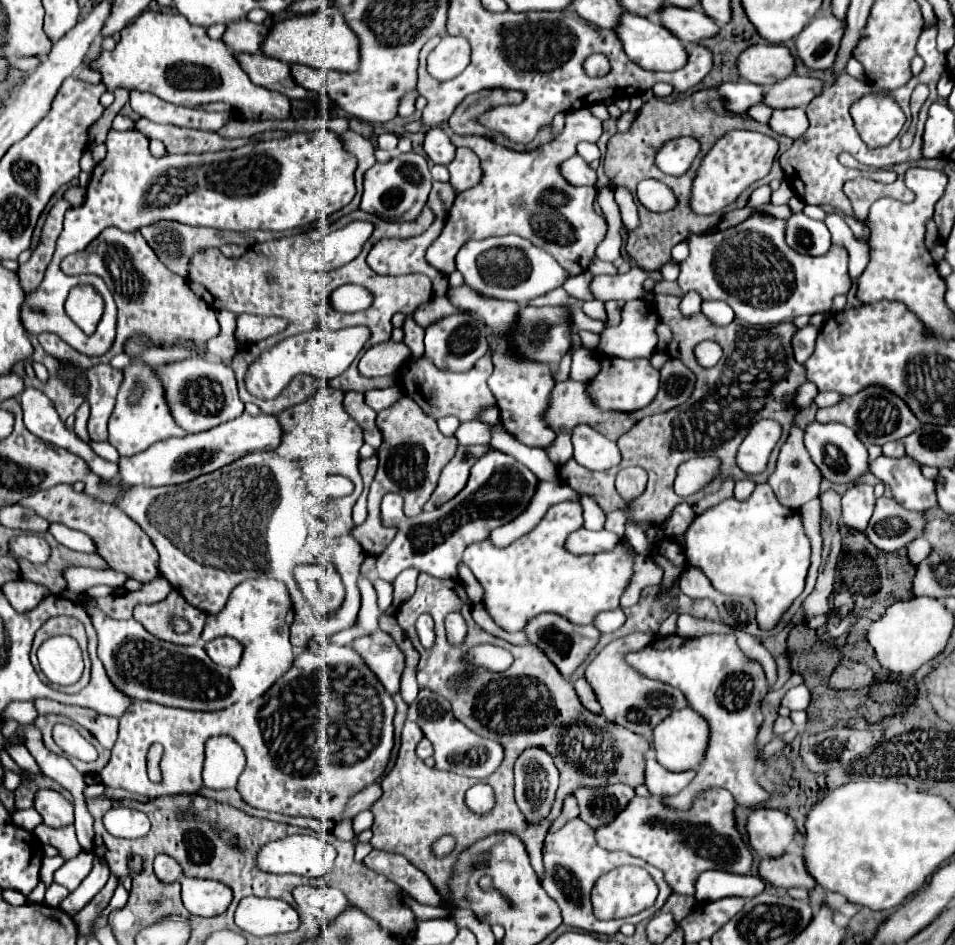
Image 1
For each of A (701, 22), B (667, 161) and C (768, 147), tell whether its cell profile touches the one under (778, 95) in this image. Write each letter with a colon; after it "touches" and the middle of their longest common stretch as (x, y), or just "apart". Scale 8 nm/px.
A: apart
B: apart
C: apart

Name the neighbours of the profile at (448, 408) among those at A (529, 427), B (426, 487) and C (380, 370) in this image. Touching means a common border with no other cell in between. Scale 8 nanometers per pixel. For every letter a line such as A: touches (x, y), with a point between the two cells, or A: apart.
A: touches (489, 377)
B: touches (420, 406)
C: touches (402, 364)

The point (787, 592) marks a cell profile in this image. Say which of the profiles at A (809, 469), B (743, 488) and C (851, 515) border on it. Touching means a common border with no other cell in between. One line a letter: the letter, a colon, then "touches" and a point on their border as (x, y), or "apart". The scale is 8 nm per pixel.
A: touches (778, 500)
B: touches (746, 498)
C: apart

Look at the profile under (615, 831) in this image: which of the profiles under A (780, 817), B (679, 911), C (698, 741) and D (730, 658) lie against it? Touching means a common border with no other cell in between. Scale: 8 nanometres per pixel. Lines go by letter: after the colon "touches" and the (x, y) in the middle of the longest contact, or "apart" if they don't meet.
A: touches (749, 847)
B: touches (682, 895)
C: apart
D: touches (696, 794)

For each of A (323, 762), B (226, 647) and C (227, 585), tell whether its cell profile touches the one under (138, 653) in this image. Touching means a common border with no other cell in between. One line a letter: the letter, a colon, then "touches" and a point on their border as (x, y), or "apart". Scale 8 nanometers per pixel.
A: touches (184, 708)
B: touches (219, 637)
C: touches (273, 578)

